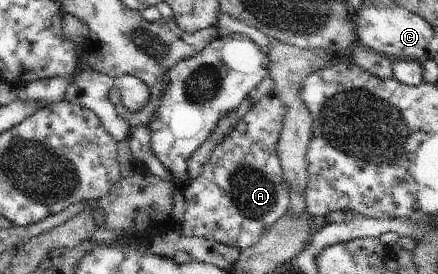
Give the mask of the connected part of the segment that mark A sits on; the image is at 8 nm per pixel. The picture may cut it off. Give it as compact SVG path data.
M274 94L264 96L252 106L230 133L221 139L204 164L200 176L196 179L192 177L187 184L181 186L187 203L184 221L178 227L181 234L201 237L244 251L255 246L269 228L288 212L291 190L283 176L277 148L287 113L288 108L280 98Z

